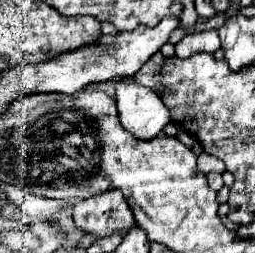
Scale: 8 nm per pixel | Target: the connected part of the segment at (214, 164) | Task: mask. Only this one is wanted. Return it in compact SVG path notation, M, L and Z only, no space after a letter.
M201 153L201 155L199 155L197 167L199 167L199 171L205 173L205 175L211 173L211 171L215 171L215 173L223 173L223 171L225 171L225 163L223 163L221 159L209 155L209 153Z

